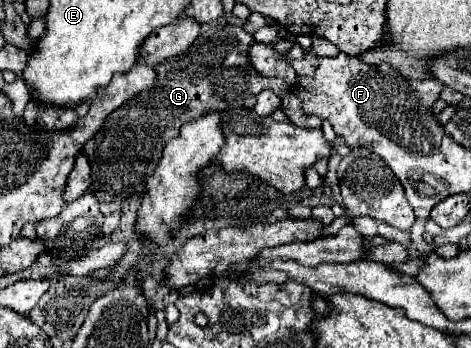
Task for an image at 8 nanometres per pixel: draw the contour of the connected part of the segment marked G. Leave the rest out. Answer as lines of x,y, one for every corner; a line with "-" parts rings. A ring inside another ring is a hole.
215,26
201,34
187,52
155,66
157,80
147,92
129,98
121,108
107,116
103,128
83,146
91,162
91,186
97,200
127,200
135,186
145,186
161,160
161,152
171,138
179,136
183,124
201,116
241,106
251,94
269,88
277,96
287,94
287,84
279,78
259,76
247,60
247,48
255,38
239,26

